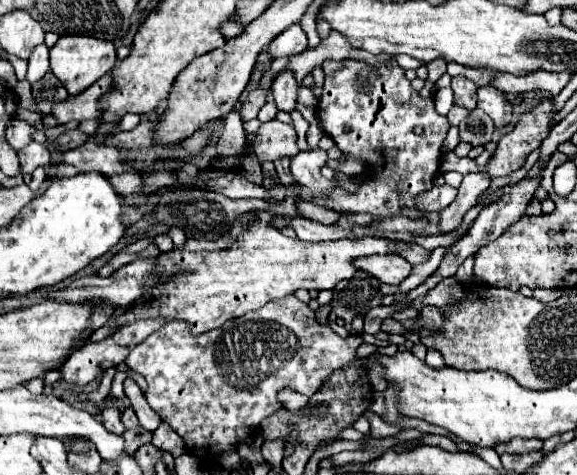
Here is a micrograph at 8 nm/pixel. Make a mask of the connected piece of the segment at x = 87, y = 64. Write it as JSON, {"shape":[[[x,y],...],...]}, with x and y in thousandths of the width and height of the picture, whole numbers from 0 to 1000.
{"shape":[[[104,76],[87,101],[87,147],[128,202],[159,181],[170,164],[187,156],[201,135],[201,101],[187,84],[166,84],[159,76]]]}

